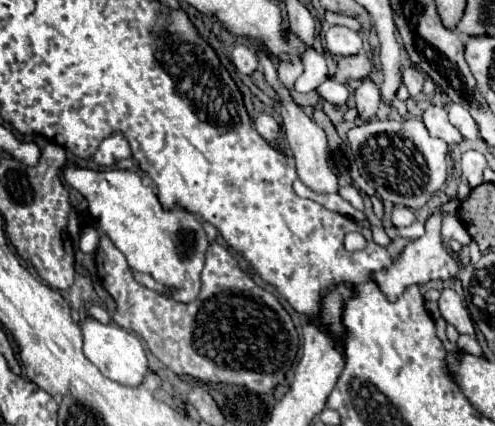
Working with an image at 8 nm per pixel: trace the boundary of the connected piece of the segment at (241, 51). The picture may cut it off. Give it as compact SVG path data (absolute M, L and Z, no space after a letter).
M237 44L231 52L231 60L235 64L235 68L241 72L241 74L253 74L257 68L259 68L259 58L253 50L249 50L247 46L243 44Z

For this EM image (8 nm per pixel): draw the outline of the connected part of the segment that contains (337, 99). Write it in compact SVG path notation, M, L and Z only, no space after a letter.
M327 76L327 80L317 86L317 94L319 94L325 102L337 106L337 104L343 104L343 100L349 96L349 90L347 90L345 84L339 84L339 82L331 80L331 76Z

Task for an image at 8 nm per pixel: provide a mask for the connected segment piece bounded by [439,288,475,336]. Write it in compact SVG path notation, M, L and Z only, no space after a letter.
M443 288L441 290L439 312L441 312L441 316L449 324L453 324L457 328L459 334L471 334L471 336L475 336L475 328L473 328L473 322L469 318L469 310L465 308L461 296L455 290L451 290L451 288Z

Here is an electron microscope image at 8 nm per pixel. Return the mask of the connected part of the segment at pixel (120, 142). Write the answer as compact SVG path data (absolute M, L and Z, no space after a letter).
M113 132L111 136L107 136L93 156L95 164L99 166L113 166L121 158L131 158L131 148L123 132Z

